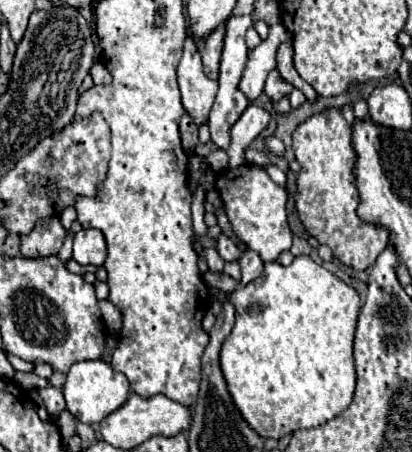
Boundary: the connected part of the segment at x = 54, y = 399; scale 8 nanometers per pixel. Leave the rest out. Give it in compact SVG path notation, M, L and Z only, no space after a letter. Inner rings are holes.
M46 388L46 390L40 390L40 396L48 408L48 414L52 418L58 418L60 412L66 408L66 402L64 402L64 396L62 396L62 390L60 388Z

